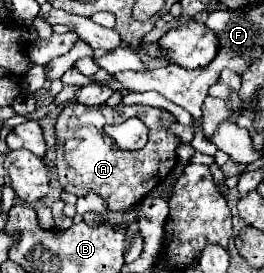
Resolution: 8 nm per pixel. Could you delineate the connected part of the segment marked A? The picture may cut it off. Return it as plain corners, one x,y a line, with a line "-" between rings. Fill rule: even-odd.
78,102
68,104
56,122
56,168
58,182
66,192
74,192
76,196
86,196
88,192
100,194
112,212
126,210
140,202
150,190
154,190
176,166
176,146
180,138
168,130
168,124
176,124
176,118
162,108
152,106
84,106
-
130,116
148,122
150,138
146,148
138,152
120,150
110,136
104,134
104,124
120,124

